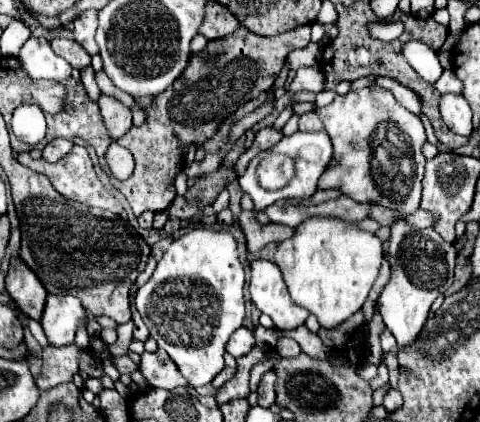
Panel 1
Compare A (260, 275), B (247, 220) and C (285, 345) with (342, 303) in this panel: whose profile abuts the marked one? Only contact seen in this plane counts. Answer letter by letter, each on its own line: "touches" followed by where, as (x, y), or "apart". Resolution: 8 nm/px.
A: touches (288, 291)
B: touches (290, 237)
C: apart

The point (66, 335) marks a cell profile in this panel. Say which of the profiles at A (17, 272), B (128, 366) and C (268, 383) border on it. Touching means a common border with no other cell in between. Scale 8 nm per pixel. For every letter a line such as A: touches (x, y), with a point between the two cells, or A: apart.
A: touches (44, 306)
B: apart
C: apart

